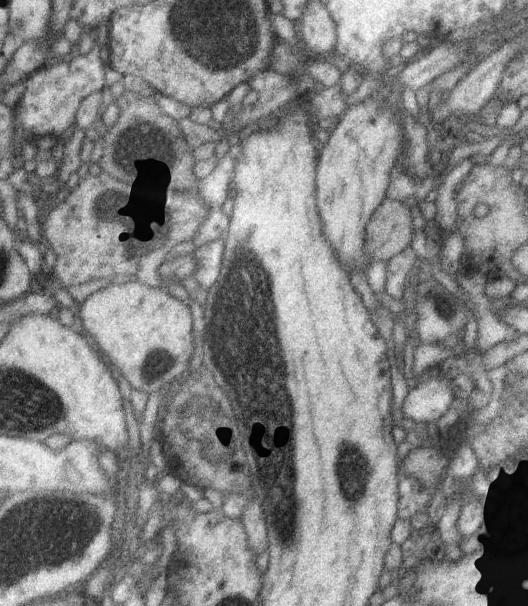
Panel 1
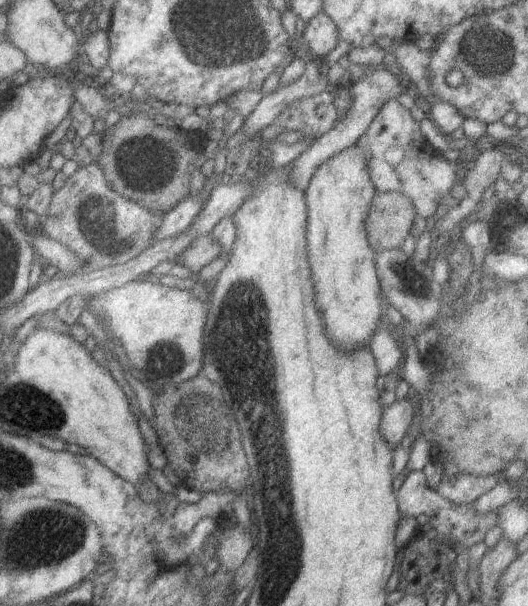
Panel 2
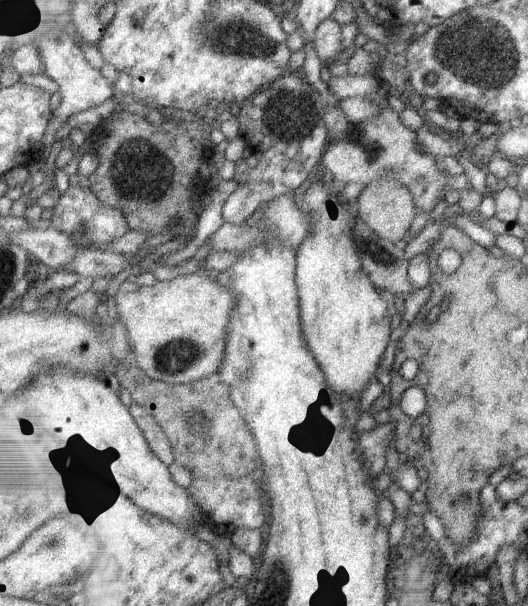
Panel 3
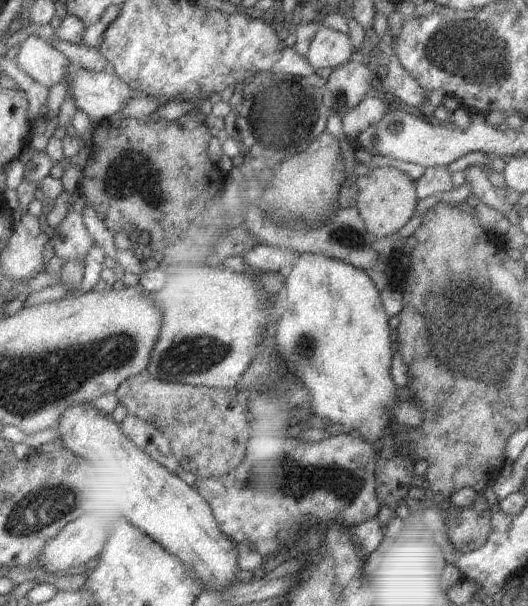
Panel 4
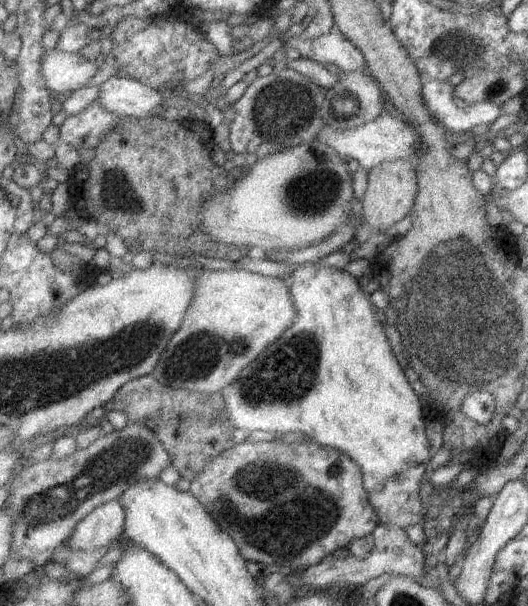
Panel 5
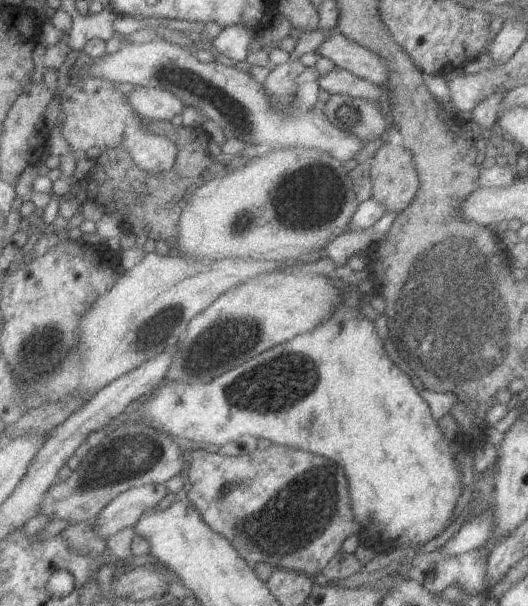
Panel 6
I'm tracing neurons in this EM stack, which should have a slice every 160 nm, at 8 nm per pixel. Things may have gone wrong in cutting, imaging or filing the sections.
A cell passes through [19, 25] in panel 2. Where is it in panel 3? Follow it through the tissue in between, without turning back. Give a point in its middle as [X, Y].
[82, 88]

